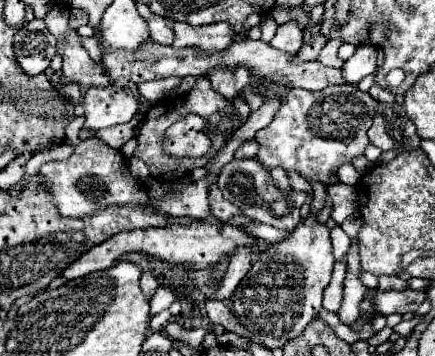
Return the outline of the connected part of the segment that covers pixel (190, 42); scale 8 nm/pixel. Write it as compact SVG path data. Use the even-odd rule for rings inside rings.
M176 22L174 24L174 48L198 48L206 54L222 52L226 46L234 42L236 32L228 22L218 22L218 24L208 24L208 26L190 26L186 22Z

